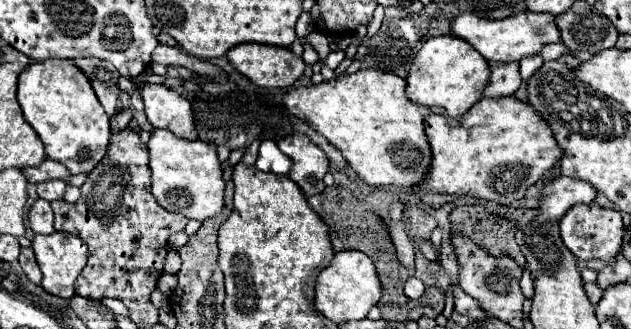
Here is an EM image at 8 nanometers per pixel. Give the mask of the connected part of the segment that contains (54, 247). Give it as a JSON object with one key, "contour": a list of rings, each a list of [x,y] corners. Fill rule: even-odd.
{"contour":[[[53,232],[47,236],[35,236],[33,250],[41,268],[41,286],[59,298],[71,298],[75,294],[75,280],[81,274],[87,248],[77,236],[65,236],[65,232]]]}

